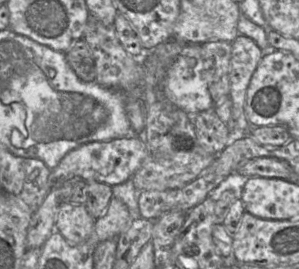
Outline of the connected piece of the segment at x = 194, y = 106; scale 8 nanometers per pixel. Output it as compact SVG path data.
M186 44L168 70L165 95L189 115L213 109L215 103L204 78L200 44Z

